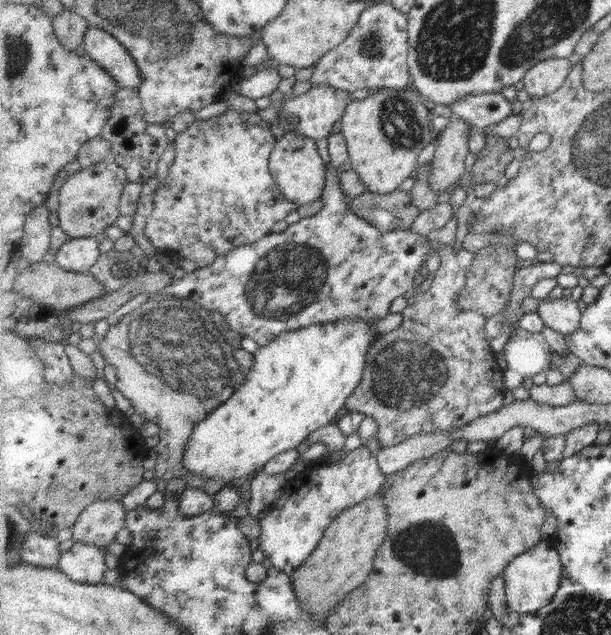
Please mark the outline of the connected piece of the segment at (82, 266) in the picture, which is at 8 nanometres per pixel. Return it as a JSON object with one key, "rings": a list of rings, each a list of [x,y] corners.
{"rings":[[[97,237],[71,238],[56,251],[54,262],[70,272],[88,273],[99,260],[99,242]]]}

